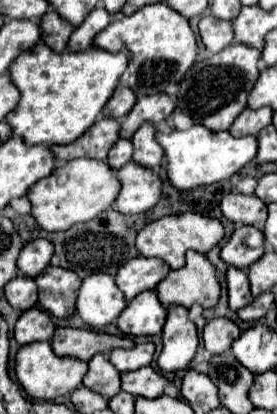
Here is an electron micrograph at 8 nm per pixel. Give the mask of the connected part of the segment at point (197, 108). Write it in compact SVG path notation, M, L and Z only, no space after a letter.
M231 44L219 54L213 54L211 58L193 64L193 68L181 82L177 106L187 112L197 124L203 124L215 132L229 130L235 118L247 108L247 96L259 78L259 58L261 52L257 48L245 44Z

